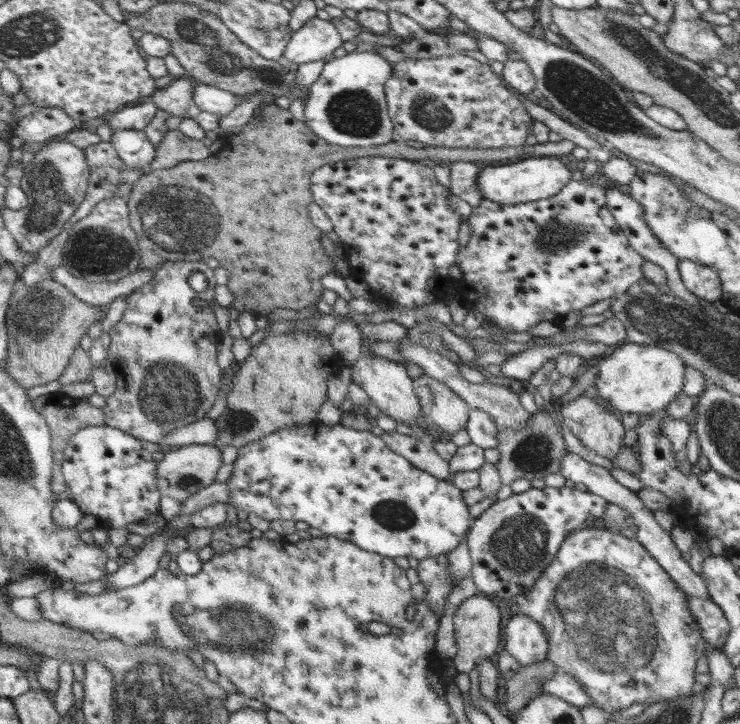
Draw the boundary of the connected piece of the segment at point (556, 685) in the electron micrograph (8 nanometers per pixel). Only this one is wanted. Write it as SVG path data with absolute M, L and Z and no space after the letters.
M556 671L554 675L550 675L550 677L546 677L542 681L540 694L556 696L556 698L560 698L560 700L564 700L564 702L580 708L592 704L590 696L582 688L582 684L572 674L566 674L566 672L562 671Z

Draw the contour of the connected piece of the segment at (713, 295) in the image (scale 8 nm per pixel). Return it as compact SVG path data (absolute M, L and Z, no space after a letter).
M678 261L678 270L684 287L697 297L710 302L721 300L722 288L715 270L696 261Z

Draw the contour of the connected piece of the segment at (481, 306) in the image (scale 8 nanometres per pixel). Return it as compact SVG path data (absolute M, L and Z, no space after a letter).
M587 158L582 160L580 169L583 172L583 177L580 181L571 179L571 181L562 188L558 194L550 198L540 199L537 201L521 202L518 204L506 204L490 201L490 199L483 198L480 205L474 207L470 216L467 218L468 226L470 226L470 239L466 245L460 246L458 249L458 258L456 259L456 265L462 271L464 279L464 296L459 296L462 292L462 282L456 284L456 299L461 302L466 311L480 310L482 316L484 316L486 322L489 321L490 325L498 326L499 328L510 330L510 332L518 332L527 336L530 329L539 322L558 321L563 319L569 312L580 311L586 306L592 306L600 300L608 300L608 298L618 297L621 294L626 293L626 290L633 284L639 282L643 277L641 274L642 263L645 258L638 254L634 250L626 238L626 235L620 230L620 225L614 219L614 215L610 212L608 206L606 206L605 191L606 182L592 183L592 175L598 170L598 165L595 160Z

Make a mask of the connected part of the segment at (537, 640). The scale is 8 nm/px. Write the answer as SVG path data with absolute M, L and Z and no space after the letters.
M525 615L507 616L503 622L503 646L520 667L546 660L548 638L542 628Z

